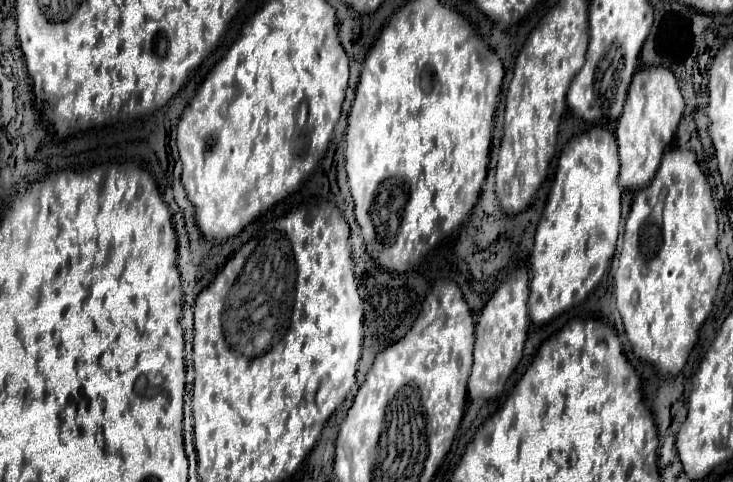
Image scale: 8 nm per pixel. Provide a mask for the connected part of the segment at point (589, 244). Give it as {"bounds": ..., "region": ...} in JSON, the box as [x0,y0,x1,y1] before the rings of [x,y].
{"bounds":[528,128,621,326],"region":[[[591,128],[565,146],[528,260],[529,314],[537,326],[583,302],[603,278],[619,238],[621,186],[617,176],[617,140],[607,128]]]}

